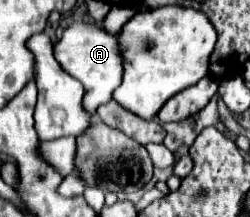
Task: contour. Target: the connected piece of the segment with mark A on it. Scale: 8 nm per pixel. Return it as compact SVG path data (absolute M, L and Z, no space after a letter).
M74 22L74 24L70 24L64 30L64 34L62 34L60 42L58 42L56 58L58 58L60 66L64 66L64 70L68 74L72 74L76 80L80 80L84 84L84 88L86 88L84 108L90 114L94 114L98 106L108 104L112 100L112 92L122 82L124 68L122 68L120 36L106 32L98 24L86 24L86 22Z

